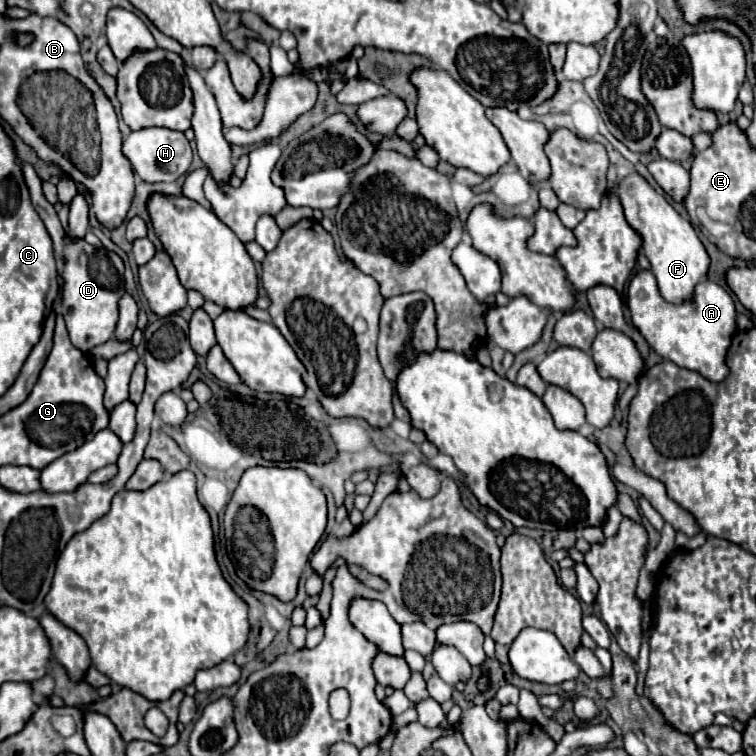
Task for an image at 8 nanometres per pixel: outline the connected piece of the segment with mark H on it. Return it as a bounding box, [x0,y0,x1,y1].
[123,128,191,182]

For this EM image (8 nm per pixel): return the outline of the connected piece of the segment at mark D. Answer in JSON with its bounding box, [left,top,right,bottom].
[23,164,125,354]

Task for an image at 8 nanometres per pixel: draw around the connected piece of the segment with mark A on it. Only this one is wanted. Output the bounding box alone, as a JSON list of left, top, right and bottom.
[627,272,737,382]

